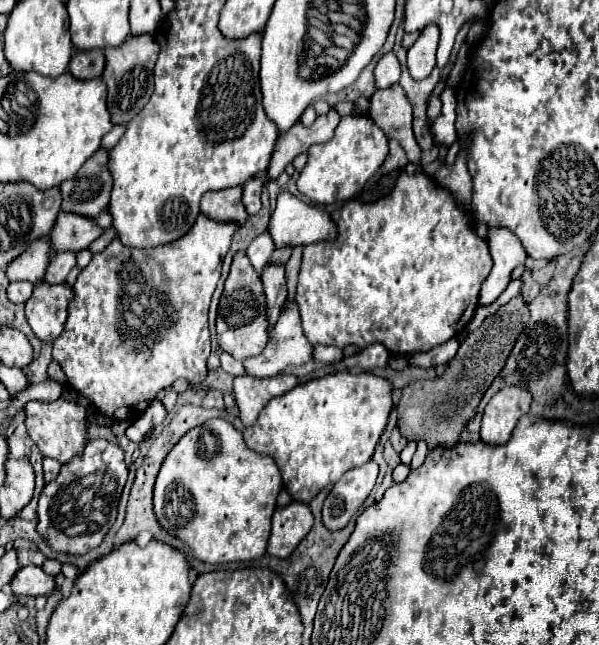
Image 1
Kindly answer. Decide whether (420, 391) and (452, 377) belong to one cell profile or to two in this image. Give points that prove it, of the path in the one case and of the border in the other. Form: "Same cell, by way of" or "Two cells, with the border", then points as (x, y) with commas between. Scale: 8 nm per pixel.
Same cell, by way of (436, 388)

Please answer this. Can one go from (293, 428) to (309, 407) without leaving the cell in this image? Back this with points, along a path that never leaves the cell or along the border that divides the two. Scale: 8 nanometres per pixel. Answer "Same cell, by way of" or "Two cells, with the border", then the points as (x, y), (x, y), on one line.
Same cell, by way of (300, 426)

